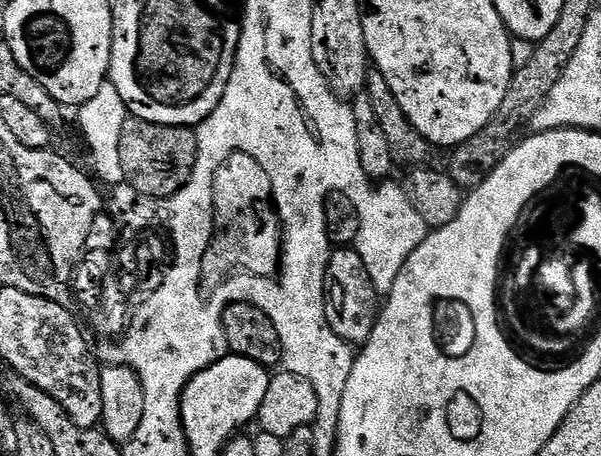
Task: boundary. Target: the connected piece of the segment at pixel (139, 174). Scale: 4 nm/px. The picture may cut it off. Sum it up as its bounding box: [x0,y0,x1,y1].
[120,116,198,198]

